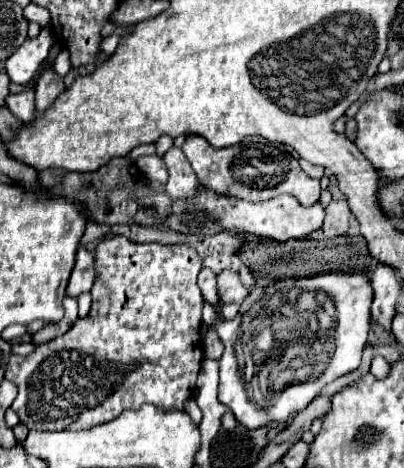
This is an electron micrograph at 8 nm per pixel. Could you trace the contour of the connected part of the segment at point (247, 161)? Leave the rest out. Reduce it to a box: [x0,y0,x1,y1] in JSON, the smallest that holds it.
[183,135,319,207]

